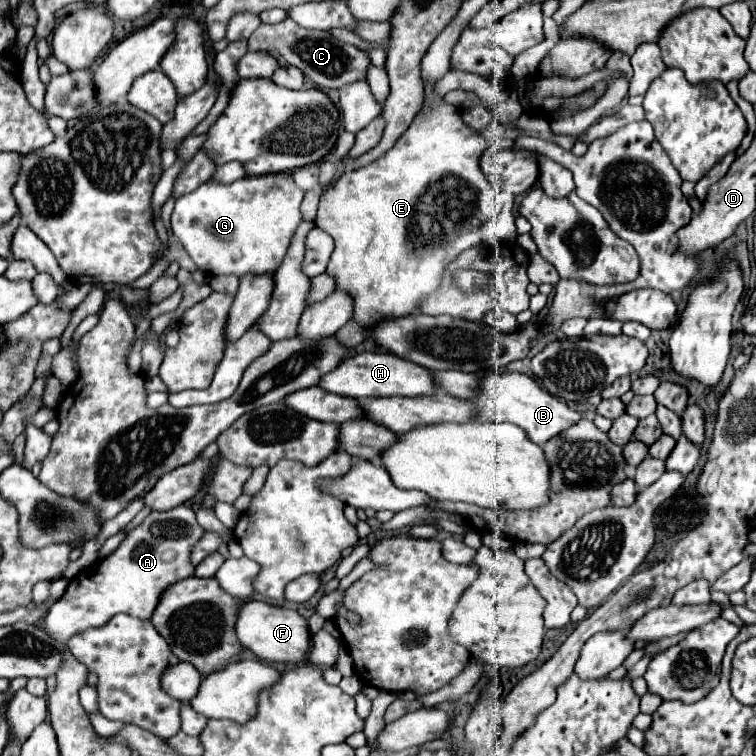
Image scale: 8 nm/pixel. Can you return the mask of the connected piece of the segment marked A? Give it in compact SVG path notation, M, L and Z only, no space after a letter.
M186 505L162 513L152 511L134 531L126 535L112 555L92 563L70 579L66 593L46 613L42 629L52 639L66 643L74 637L74 633L102 627L118 613L150 619L158 605L160 593L168 585L194 575L190 549L202 533L202 527L196 523L196 513Z

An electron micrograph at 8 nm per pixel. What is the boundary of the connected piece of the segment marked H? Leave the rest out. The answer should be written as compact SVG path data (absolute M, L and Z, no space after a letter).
M362 351L358 355L348 357L336 369L326 373L318 385L322 389L328 389L330 393L354 391L354 393L342 393L344 397L354 397L354 399L392 397L392 395L418 397L418 395L430 395L436 391L436 385L430 377L428 369L424 369L412 361L406 361L398 355L392 355L392 353L372 353L372 351Z

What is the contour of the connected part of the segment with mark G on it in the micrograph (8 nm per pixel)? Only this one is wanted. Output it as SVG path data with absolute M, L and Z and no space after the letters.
M286 173L242 177L232 183L210 179L176 201L172 231L198 269L208 275L274 273L286 255L294 229L302 221L302 199L304 191Z

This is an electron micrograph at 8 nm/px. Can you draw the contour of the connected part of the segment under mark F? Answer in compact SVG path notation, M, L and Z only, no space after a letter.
M240 599L238 601L238 619L236 619L236 637L242 647L254 651L264 661L278 663L302 663L310 649L310 631L302 615L292 609L276 607L266 601Z

